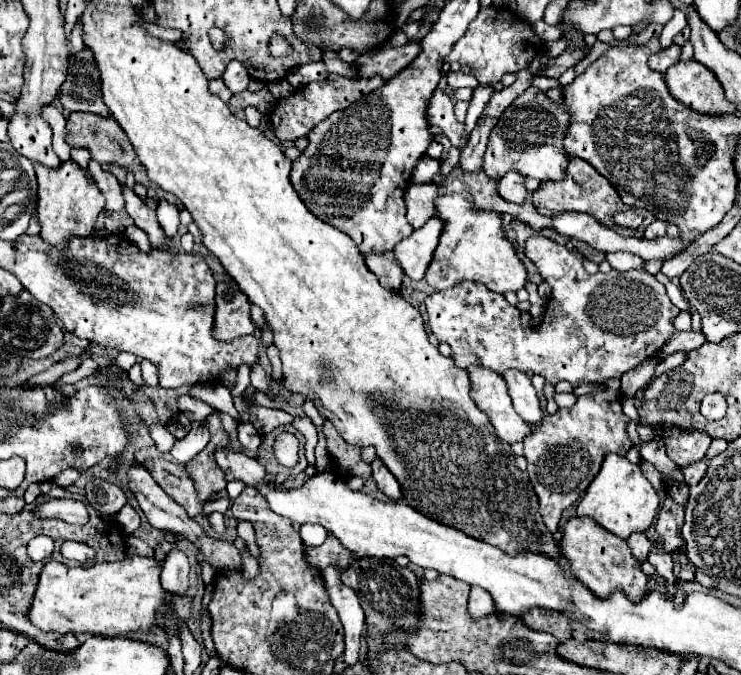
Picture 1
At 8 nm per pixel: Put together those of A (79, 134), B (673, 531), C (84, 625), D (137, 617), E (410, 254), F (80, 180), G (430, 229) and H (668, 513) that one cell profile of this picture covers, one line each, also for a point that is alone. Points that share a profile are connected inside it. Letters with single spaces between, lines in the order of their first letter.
A
B H
C D
E G
F

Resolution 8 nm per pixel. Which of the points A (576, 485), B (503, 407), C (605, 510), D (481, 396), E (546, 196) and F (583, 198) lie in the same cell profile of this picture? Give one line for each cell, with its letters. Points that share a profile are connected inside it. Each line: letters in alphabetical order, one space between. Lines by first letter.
A
B D
C
E F

